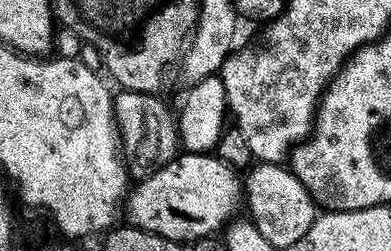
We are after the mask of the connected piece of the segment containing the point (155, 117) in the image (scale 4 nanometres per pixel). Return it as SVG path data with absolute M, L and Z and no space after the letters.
M118 91L113 96L113 116L117 119L119 148L134 181L146 180L155 170L167 166L179 154L182 147L178 132L178 117L152 92Z

